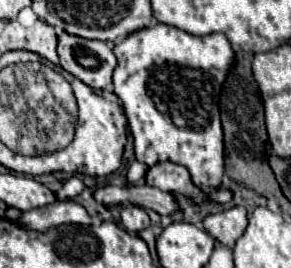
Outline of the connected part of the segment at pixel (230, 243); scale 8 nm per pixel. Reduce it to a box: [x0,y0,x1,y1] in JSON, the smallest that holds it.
[204,207,248,247]

